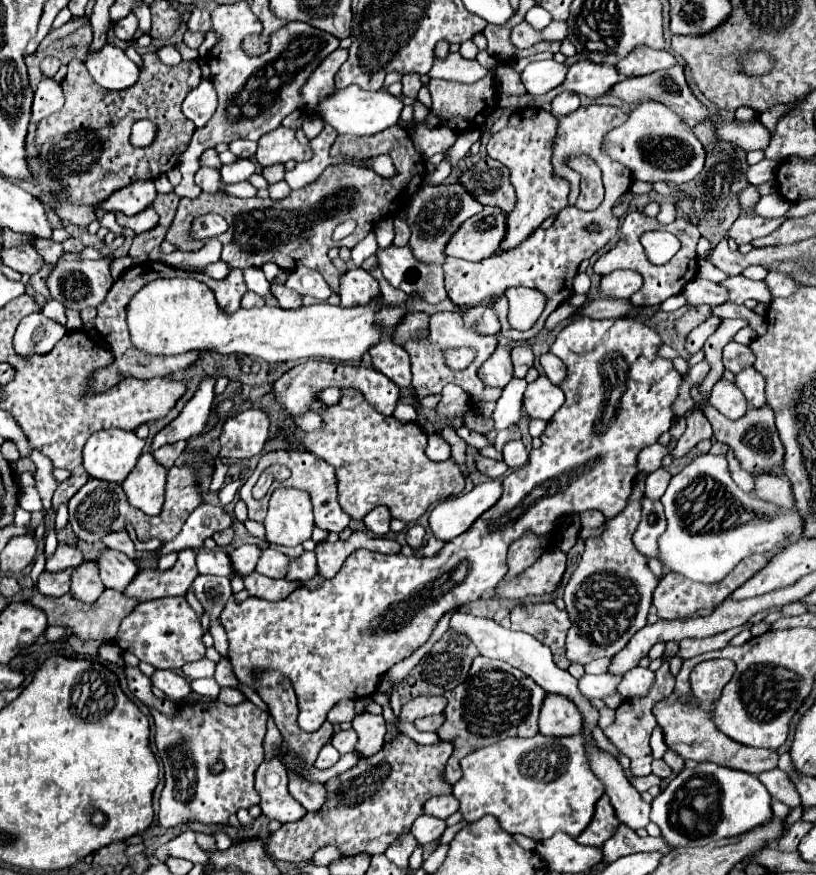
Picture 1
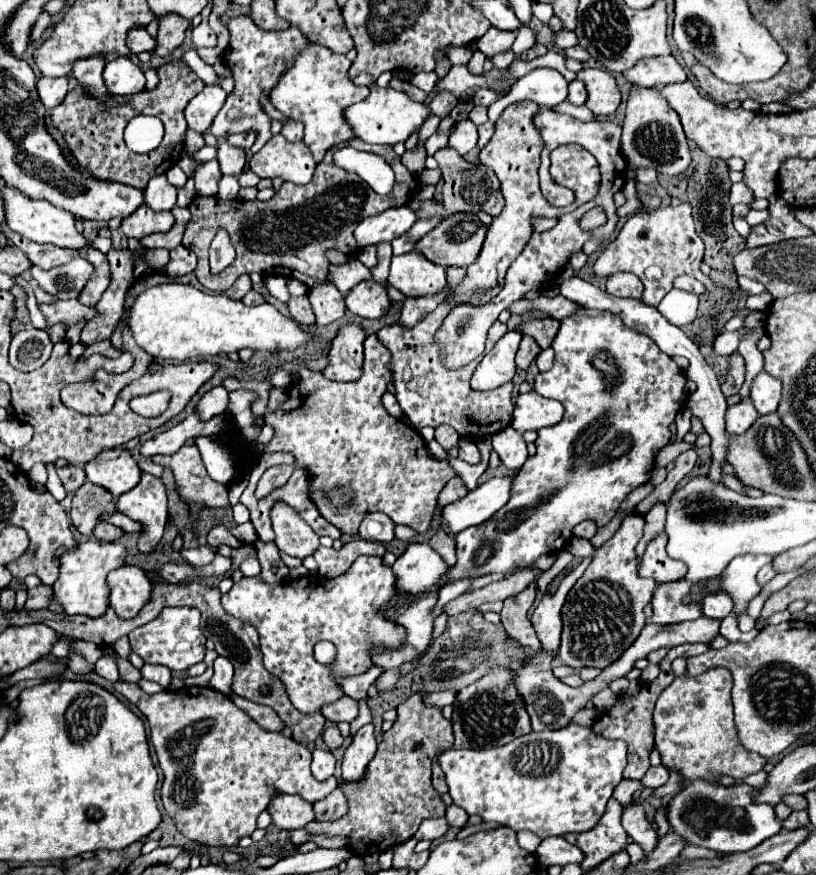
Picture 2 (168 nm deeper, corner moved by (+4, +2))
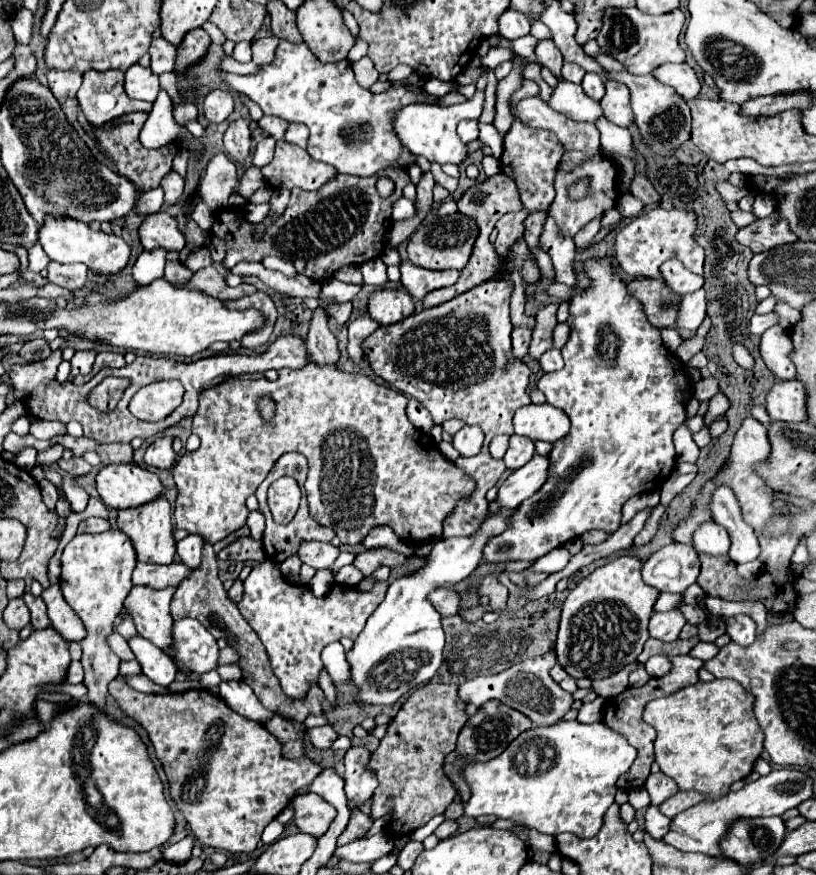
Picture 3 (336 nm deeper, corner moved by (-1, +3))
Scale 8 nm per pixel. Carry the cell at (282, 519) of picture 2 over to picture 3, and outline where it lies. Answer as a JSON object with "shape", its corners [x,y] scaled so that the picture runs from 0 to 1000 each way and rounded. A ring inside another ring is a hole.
{"shape":[[[371,617],[371,622],[366,622],[366,631],[364,635],[384,647],[384,649],[406,649],[411,638],[415,635],[415,629],[411,624],[406,624],[403,619],[379,619],[379,617]]]}

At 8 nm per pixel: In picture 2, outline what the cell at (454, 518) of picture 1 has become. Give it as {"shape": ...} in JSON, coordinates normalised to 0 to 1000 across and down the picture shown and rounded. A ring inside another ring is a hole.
{"shape":[[[630,543],[605,545],[588,554],[583,561],[576,561],[566,573],[547,577],[547,582],[542,582],[542,591],[551,600],[551,607],[564,609],[571,602],[591,600],[598,595],[623,575],[627,550]]]}

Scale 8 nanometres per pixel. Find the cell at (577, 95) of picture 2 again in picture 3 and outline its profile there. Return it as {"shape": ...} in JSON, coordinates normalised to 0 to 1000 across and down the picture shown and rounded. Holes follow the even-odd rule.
{"shape":[[[727,82],[717,85],[712,98],[714,98],[714,105],[717,105],[722,112],[727,112],[727,114],[737,114],[737,112],[739,112],[741,96],[739,96],[739,91],[737,91],[732,85],[727,85]]]}

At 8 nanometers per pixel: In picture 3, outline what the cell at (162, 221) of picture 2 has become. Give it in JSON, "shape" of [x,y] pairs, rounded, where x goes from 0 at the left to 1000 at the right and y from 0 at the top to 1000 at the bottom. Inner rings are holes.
{"shape":[[[207,242],[180,245],[170,258],[170,272],[178,286],[188,286],[188,283],[222,286],[227,283],[227,274],[217,258],[217,251]]]}

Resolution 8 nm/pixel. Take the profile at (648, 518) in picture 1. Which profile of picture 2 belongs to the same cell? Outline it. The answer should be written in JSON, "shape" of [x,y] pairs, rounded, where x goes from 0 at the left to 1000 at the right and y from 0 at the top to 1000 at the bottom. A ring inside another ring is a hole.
{"shape":[[[809,609],[801,618],[794,621],[792,632],[782,646],[784,659],[799,659],[804,666],[824,666],[841,659],[843,646],[831,639],[824,639],[816,632],[816,621],[816,609]]]}

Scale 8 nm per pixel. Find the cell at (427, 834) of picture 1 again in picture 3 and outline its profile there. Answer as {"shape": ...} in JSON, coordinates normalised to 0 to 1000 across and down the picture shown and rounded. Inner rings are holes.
{"shape":[[[545,937],[545,939],[540,939],[536,946],[533,946],[533,955],[536,958],[550,958],[550,955],[555,955],[560,951],[560,939],[558,937]]]}

